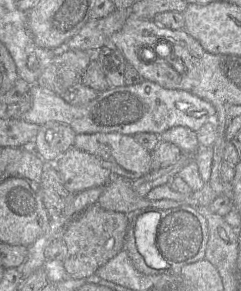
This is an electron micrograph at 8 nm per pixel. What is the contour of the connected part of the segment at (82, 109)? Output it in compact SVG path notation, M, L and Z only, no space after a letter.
M151 81L121 87L109 87L84 105L71 105L61 96L43 90L34 84L29 87L32 97L31 108L20 119L39 126L51 122L64 123L76 134L117 132L133 136L148 132L160 135L167 129L183 126L197 132L208 120L216 115L214 106L185 90L166 89Z

